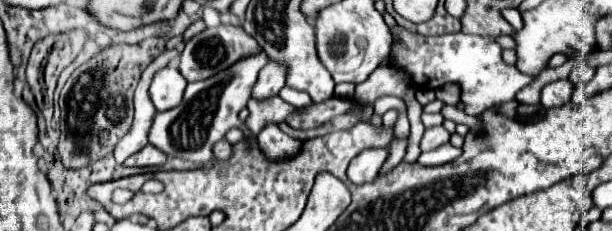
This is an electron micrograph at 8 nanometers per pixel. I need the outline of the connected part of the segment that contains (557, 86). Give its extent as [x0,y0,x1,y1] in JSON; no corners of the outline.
[542,80,572,108]

